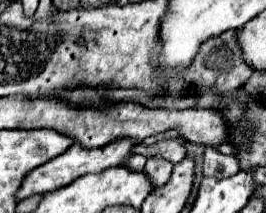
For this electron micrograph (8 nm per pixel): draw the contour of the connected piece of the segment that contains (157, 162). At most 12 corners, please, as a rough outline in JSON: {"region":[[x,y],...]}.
{"region":[[163,159],[147,161],[143,171],[157,189],[169,181],[173,165]]}

